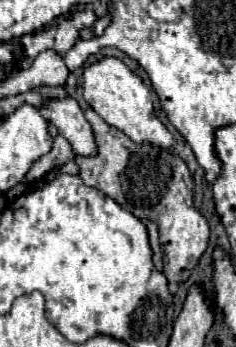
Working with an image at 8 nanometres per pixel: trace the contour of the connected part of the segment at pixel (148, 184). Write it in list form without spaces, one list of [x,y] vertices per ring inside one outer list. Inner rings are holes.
[[[93,108],[85,110],[85,118],[93,128],[97,154],[75,156],[79,176],[87,186],[93,186],[113,198],[133,216],[143,216],[159,226],[159,242],[163,248],[163,272],[169,282],[181,284],[209,246],[209,224],[193,206],[193,178],[187,164],[171,150],[149,142],[137,144],[121,130],[109,126]],[[129,166],[129,168],[127,168]]]

